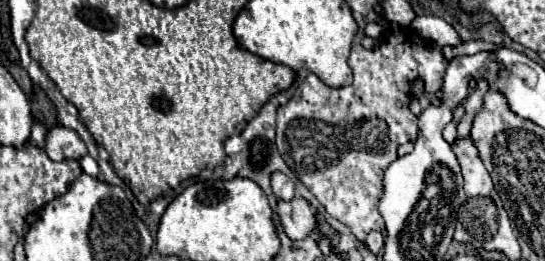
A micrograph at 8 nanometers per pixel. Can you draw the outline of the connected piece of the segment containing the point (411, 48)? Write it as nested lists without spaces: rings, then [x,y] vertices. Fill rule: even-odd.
[[[413,28],[397,32],[409,32],[409,36],[415,36],[417,40],[411,40],[403,34],[401,42],[383,40],[375,50],[365,50],[359,42],[355,42],[349,56],[349,66],[353,70],[351,86],[333,90],[325,86],[315,74],[307,74],[287,106],[277,110],[277,148],[285,164],[325,206],[327,214],[345,224],[359,242],[365,242],[371,230],[385,230],[385,222],[377,212],[383,172],[393,160],[397,160],[397,148],[401,144],[417,140],[417,118],[409,110],[409,92],[413,80],[421,78],[427,86],[427,92],[439,92],[443,88],[443,76],[449,64],[449,60],[441,54],[441,48],[429,44]]]

